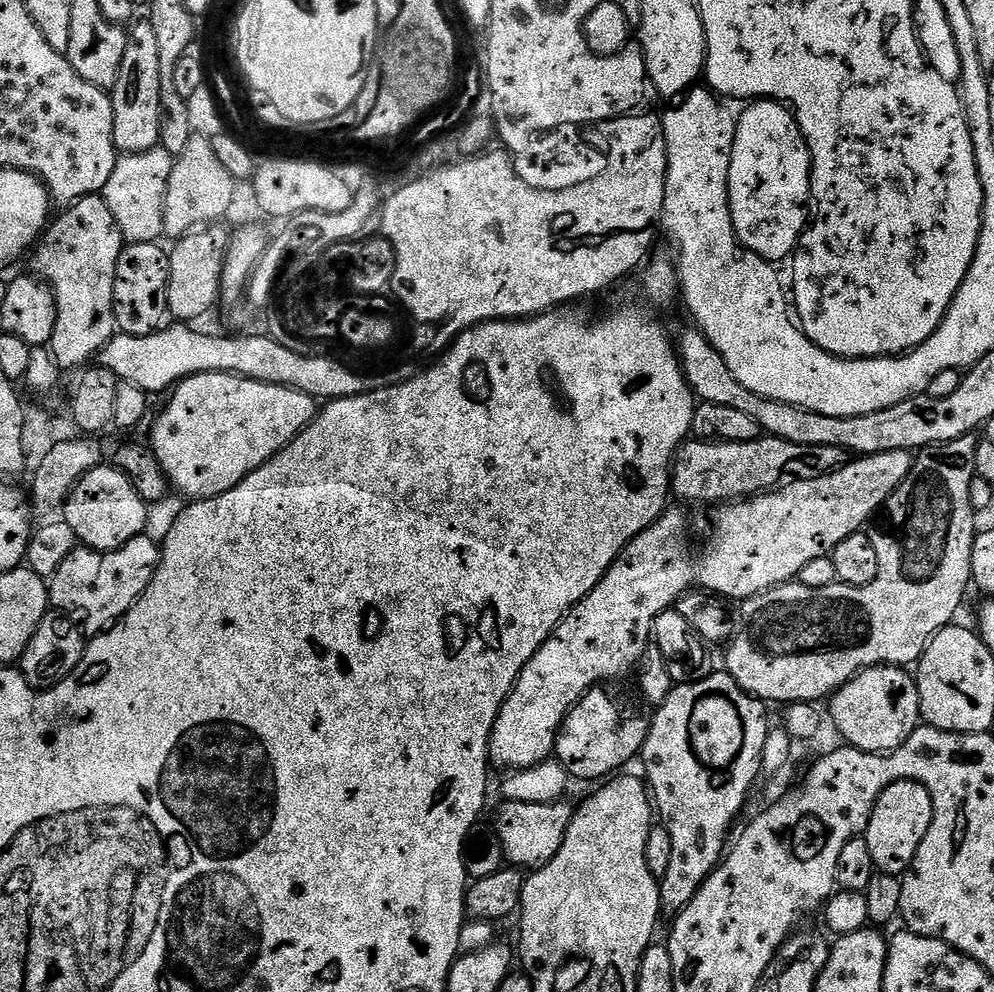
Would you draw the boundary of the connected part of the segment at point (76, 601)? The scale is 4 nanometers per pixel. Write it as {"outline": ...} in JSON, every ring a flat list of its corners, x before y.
{"outline":[[135,536,126,542,126,546,113,552,95,552,93,548,77,546,50,578,48,599,51,607,74,621,85,637,99,636,108,631,128,613,134,602,138,602,154,578,162,548,150,536]]}

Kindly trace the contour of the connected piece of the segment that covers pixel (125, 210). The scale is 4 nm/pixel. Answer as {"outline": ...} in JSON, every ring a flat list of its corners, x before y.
{"outline":[[154,147,142,154,121,155,103,190,104,201,118,222,118,230,129,244,157,243,164,236,164,207,166,190,170,186,173,156,170,150]]}

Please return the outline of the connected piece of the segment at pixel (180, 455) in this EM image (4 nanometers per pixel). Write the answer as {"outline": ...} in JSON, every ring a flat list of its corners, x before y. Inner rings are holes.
{"outline":[[200,372,197,376,185,376,175,388,171,389,168,398,168,405,161,410,160,417,157,418,156,425,152,428,150,451,158,458,158,462,164,471,164,479,168,481,175,491,177,488,182,495,189,496,187,499,192,502,213,500,215,496,226,494,234,486,241,484,251,472,258,470,258,466,262,466,270,457,284,449,315,418,318,411,317,401,307,396,306,393,287,388,285,385,270,385,262,381,248,380,245,376,234,376,231,372]]}

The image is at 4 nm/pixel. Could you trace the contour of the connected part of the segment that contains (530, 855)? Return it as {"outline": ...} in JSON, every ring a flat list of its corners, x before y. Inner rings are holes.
{"outline":[[567,799,557,800,555,804,535,804,534,802,514,802,513,800,504,800,501,803,500,813,496,816,494,827,502,842,504,859,511,867,517,870,529,870,528,868,539,870,552,861,554,854,558,854,558,850,566,838,566,830,574,815,573,805,570,806,568,803]]}

